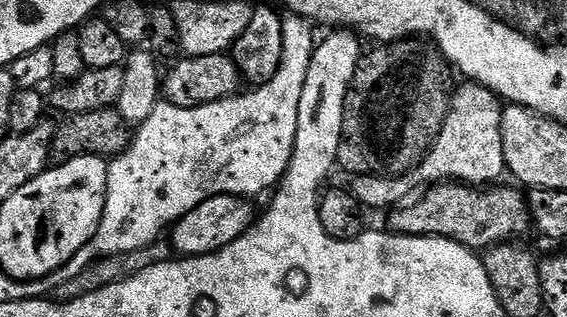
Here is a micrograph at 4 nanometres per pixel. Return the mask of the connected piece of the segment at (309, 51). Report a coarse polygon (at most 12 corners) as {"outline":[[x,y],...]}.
{"outline":[[283,17],[269,83],[160,103],[107,166],[93,239],[34,281],[154,245],[214,196],[287,172],[312,22]]}

